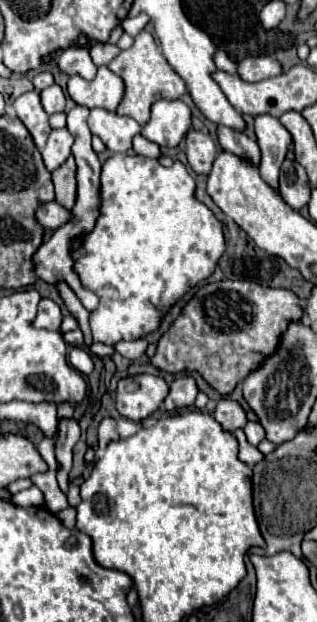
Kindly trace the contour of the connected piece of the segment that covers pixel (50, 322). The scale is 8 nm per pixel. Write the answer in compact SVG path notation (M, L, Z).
M42 300L40 306L38 306L38 316L36 316L36 322L34 326L40 326L40 328L48 328L48 330L60 330L60 324L62 324L62 310L56 302L52 300Z

